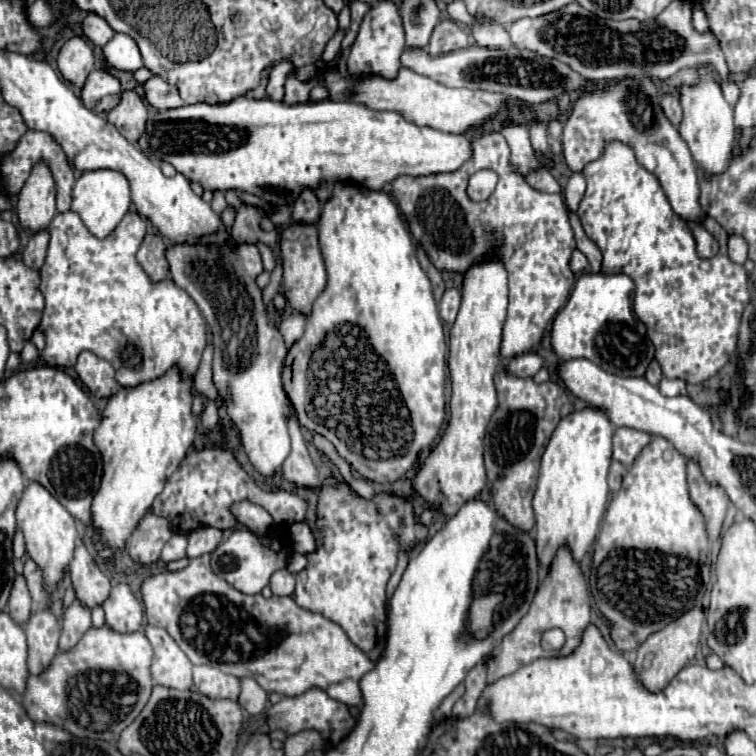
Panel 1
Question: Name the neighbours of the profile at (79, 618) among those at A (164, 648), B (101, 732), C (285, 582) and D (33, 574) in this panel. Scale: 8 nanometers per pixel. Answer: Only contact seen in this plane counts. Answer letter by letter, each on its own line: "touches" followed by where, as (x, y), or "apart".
A: apart
B: touches (77, 642)
C: apart
D: apart

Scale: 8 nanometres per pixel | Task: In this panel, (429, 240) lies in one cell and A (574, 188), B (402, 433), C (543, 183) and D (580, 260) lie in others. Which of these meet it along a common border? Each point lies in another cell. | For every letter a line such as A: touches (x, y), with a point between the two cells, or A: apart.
A: touches (564, 202)
B: touches (403, 218)
C: touches (538, 189)
D: touches (569, 262)

